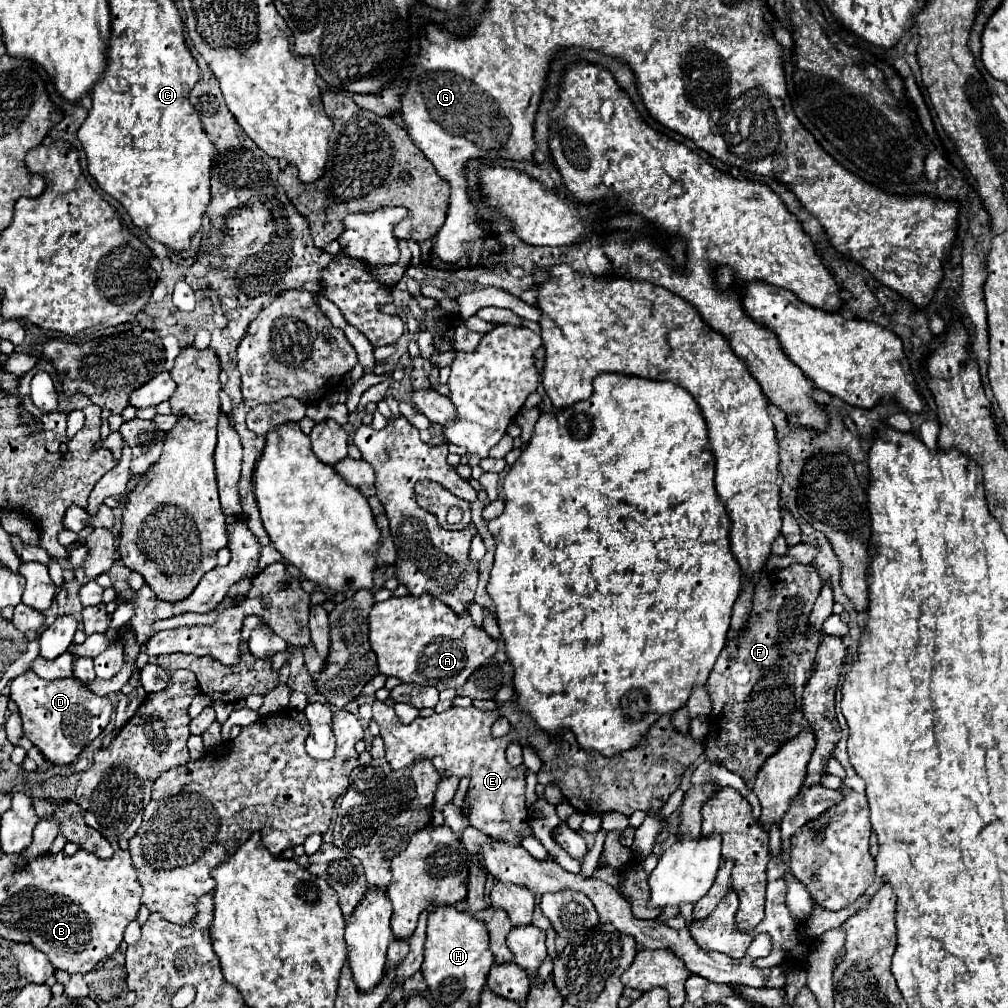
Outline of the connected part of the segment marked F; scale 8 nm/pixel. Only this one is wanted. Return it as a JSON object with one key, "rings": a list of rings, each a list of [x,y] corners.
{"rings":[[[790,565],[782,571],[764,575],[754,587],[752,613],[748,625],[732,639],[728,639],[722,649],[706,687],[710,689],[710,731],[704,741],[704,755],[708,761],[724,765],[728,771],[740,775],[746,783],[756,777],[764,761],[774,755],[786,739],[794,739],[804,727],[806,719],[802,715],[802,691],[810,679],[810,671],[816,657],[816,647],[822,639],[822,631],[814,631],[808,625],[808,617],[816,597],[820,595],[822,579],[814,565]]]}

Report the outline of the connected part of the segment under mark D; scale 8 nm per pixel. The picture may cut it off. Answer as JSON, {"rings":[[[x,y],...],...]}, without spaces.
{"rings":[[[26,671],[26,675],[14,679],[10,699],[20,709],[24,735],[42,751],[46,761],[54,765],[70,765],[78,753],[104,731],[114,711],[108,697],[94,695],[80,679],[48,681],[34,675],[34,671]]]}

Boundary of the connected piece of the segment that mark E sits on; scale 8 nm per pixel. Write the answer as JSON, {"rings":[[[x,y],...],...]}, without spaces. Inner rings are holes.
{"rings":[[[374,701],[372,703],[372,719],[380,725],[380,737],[384,739],[384,745],[386,745],[386,761],[390,763],[392,769],[402,769],[402,767],[412,767],[412,763],[418,763],[422,759],[434,759],[436,755],[440,755],[446,763],[446,769],[464,779],[468,777],[470,779],[470,787],[466,791],[466,807],[468,807],[468,821],[472,827],[476,827],[478,831],[484,831],[484,835],[490,835],[492,839],[506,839],[506,843],[518,843],[526,837],[526,835],[532,835],[532,829],[530,829],[530,823],[528,823],[528,807],[526,807],[526,801],[524,801],[524,787],[526,787],[526,765],[518,765],[518,767],[512,767],[508,761],[506,761],[506,747],[510,743],[518,743],[518,731],[516,727],[510,727],[510,731],[504,735],[504,737],[492,737],[490,729],[492,729],[492,723],[500,717],[498,711],[480,711],[476,707],[468,707],[468,709],[462,709],[462,707],[450,707],[448,711],[444,713],[432,713],[430,717],[416,717],[412,723],[404,725],[394,709],[382,701]]]}

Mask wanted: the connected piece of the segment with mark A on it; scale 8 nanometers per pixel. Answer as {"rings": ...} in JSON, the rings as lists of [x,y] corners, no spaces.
{"rings":[[[432,595],[390,597],[388,601],[376,603],[368,629],[380,673],[404,683],[434,685],[438,691],[466,683],[472,671],[498,649],[498,641],[482,627],[476,627],[470,613],[466,617],[454,615],[446,603],[438,603]]]}

